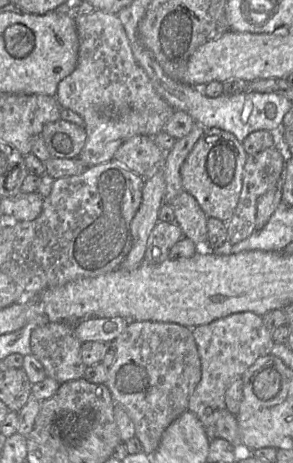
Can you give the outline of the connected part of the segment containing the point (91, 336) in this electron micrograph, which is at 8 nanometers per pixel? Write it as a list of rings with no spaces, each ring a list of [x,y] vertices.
[[[88,318],[74,325],[76,337],[83,342],[111,344],[127,328],[129,321],[121,318]]]

